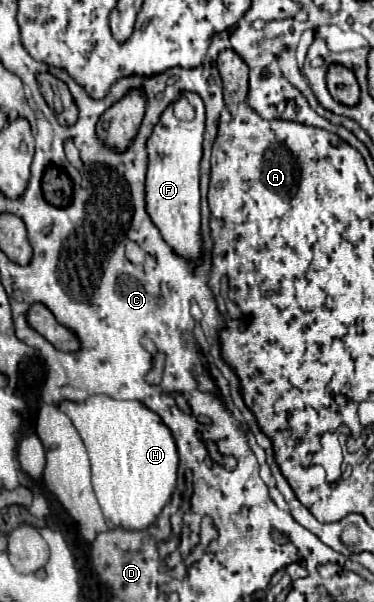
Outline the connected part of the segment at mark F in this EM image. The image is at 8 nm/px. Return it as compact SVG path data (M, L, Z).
M184 92L188 102L196 110L192 122L182 122L174 116L172 106L164 110L160 122L154 126L148 138L148 174L146 174L146 212L160 230L168 246L192 266L202 256L202 232L200 232L200 160L204 140L204 102L194 92Z

